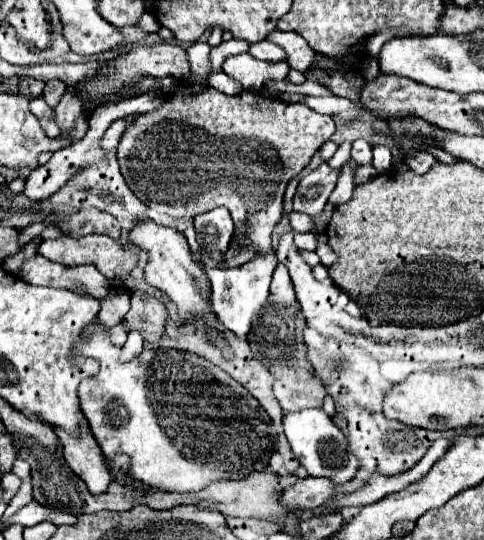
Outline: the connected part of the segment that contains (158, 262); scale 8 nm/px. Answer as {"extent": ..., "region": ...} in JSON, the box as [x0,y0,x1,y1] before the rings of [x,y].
{"extent":[129,220,217,332],"region":[[[139,220],[129,230],[129,242],[149,254],[149,262],[147,262],[149,280],[147,280],[147,284],[163,290],[177,304],[177,312],[179,312],[181,322],[187,318],[199,318],[211,332],[215,332],[217,328],[211,324],[215,314],[209,310],[209,290],[207,290],[209,280],[207,280],[207,274],[203,272],[203,268],[191,258],[189,244],[187,244],[185,236],[173,228],[159,226],[153,220]]]}

